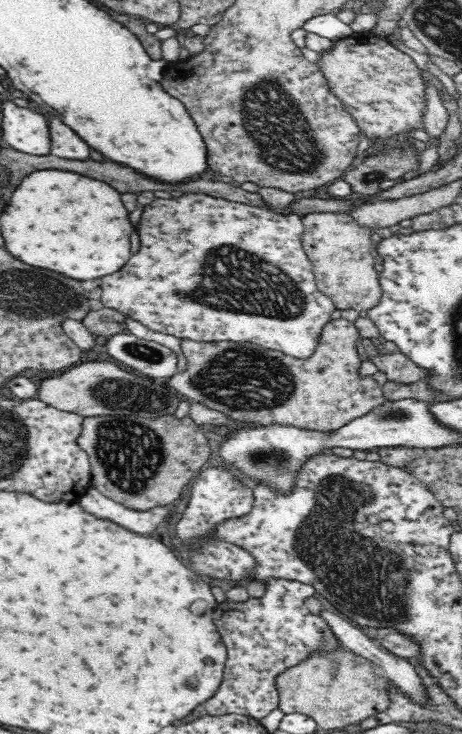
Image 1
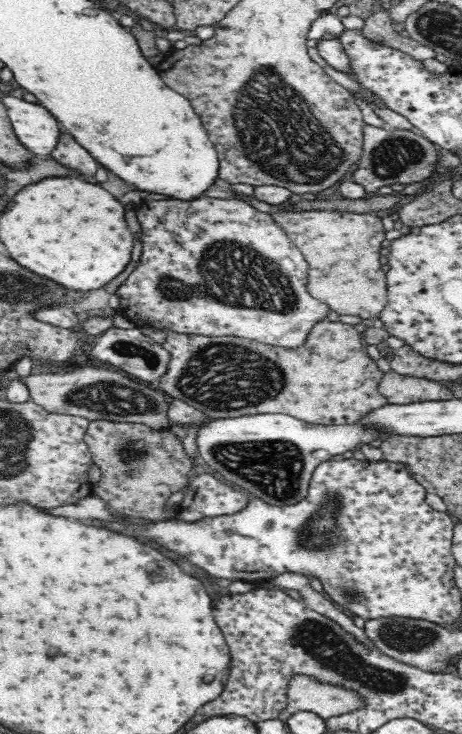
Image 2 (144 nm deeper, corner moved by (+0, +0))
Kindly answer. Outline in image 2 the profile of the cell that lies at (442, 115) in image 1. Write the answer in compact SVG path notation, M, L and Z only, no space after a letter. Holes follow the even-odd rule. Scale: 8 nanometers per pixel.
M386 8L380 10L378 14L374 12L370 18L366 18L360 34L372 42L382 42L384 46L388 46L392 50L400 50L406 56L412 56L416 62L424 62L426 58L436 58L436 52L432 48L422 46L420 42L406 38L400 30L396 30L392 26L392 18Z

